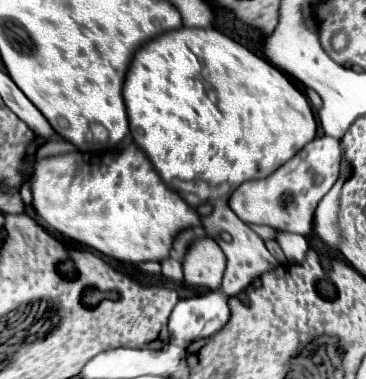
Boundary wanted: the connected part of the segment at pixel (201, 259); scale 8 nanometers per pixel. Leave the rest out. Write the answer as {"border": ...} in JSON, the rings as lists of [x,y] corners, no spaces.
{"border":[[[206,237],[196,239],[190,245],[182,265],[184,265],[184,281],[188,285],[218,289],[226,269],[226,257],[220,245],[214,239]]]}

